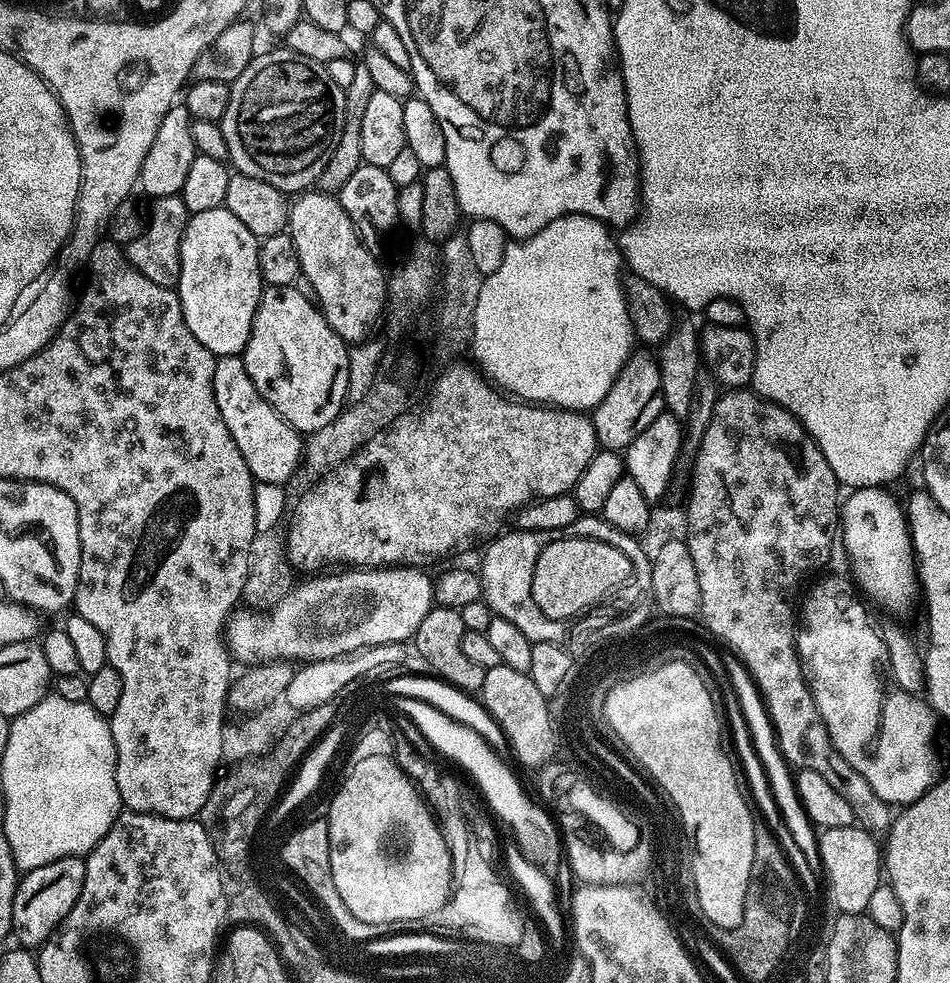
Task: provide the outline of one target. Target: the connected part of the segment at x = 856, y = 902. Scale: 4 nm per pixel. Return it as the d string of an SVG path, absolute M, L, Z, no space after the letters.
M856 824L850 826L838 826L837 828L825 828L819 833L820 841L820 857L822 858L822 866L824 867L823 879L828 879L827 889L836 894L841 908L862 908L868 907L870 897L874 895L874 890L882 883L882 848L878 843L877 837L861 828Z

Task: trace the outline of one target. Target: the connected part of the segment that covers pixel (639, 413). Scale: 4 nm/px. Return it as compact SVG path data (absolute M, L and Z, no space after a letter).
M632 354L614 378L606 398L602 398L602 402L591 409L590 419L594 426L596 443L601 449L610 452L627 450L634 438L638 438L638 434L642 434L642 430L646 430L646 426L650 426L650 422L654 422L654 418L658 418L663 411L665 406L659 363L653 357L651 360L648 356Z

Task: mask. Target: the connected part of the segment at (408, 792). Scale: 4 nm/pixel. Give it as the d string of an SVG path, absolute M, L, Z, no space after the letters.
M382 754L361 755L361 760L347 769L332 796L330 806L330 870L346 910L362 922L398 922L425 918L448 902L453 889L446 883L450 853L435 816L398 765L388 764Z

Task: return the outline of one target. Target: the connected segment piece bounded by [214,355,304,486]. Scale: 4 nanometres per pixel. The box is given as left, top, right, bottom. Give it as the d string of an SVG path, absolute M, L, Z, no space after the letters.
M243 355L217 359L214 366L214 398L218 402L218 410L222 410L222 422L226 422L226 430L230 430L230 438L234 438L238 450L242 450L242 458L246 458L253 481L287 485L304 436L291 428L276 413L274 406L258 394L254 382L246 374Z

